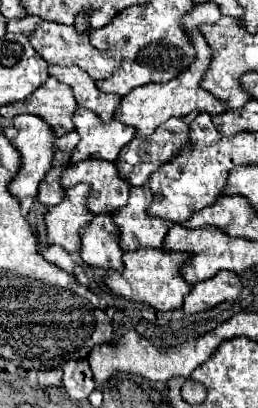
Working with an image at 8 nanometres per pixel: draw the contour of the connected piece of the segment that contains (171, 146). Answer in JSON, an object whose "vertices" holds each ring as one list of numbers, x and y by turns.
{"vertices":[[170,118,168,122,158,126,158,130,154,130,154,134,150,134,146,138,132,138,128,142,128,146,124,146,120,150,120,154,114,162,118,166,118,174,122,174,130,186,144,186,148,182,150,174,158,170,158,166,170,162,182,148,188,146,186,144,188,132,190,132,190,128,184,124,182,118]]}

